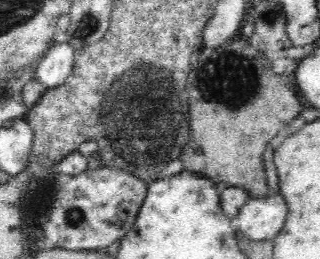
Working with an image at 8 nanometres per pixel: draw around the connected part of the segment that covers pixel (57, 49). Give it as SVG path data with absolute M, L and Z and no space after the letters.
M53 42L41 60L35 63L36 76L51 89L61 85L72 72L73 48L67 42Z

